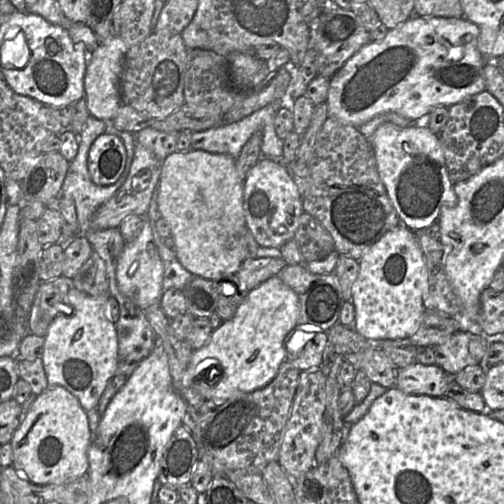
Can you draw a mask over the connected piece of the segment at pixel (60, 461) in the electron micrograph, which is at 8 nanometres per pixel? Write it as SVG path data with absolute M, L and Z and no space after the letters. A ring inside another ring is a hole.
M60 385L48 386L36 397L13 434L12 466L34 484L69 483L87 475L88 449L93 440L87 411L79 400Z

